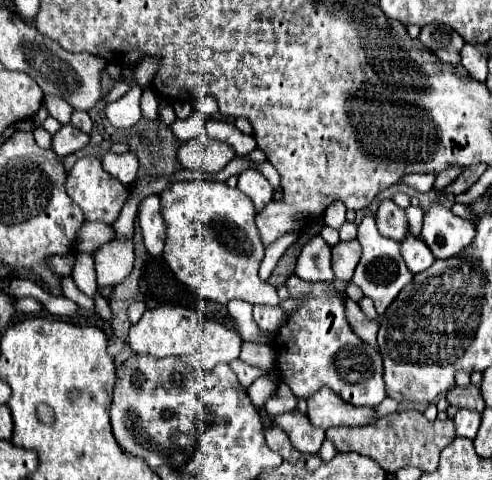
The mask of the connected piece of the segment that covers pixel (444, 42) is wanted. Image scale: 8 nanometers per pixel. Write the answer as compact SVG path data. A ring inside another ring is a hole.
M426 25L420 31L418 39L432 53L436 53L436 57L440 57L440 61L452 63L452 65L460 63L460 51L466 41L456 31L448 29L446 25Z

